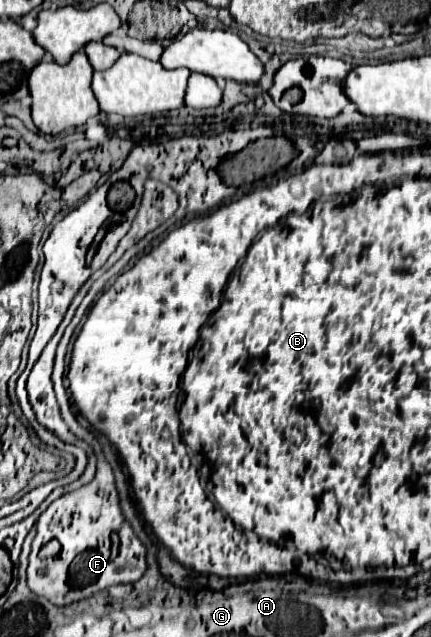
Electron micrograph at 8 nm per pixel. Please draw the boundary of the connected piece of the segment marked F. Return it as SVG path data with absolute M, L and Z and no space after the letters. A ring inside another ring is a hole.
M113 272L103 274L89 290L89 294L85 296L83 304L79 306L73 322L67 326L59 348L57 348L57 356L55 356L55 370L53 370L53 384L55 384L55 392L57 392L57 400L61 406L61 416L67 422L69 430L87 440L95 454L97 454L97 474L93 478L93 482L89 482L87 486L81 486L79 490L67 492L61 498L57 498L37 520L37 536L33 540L33 552L29 556L29 568L27 568L27 584L29 588L37 594L47 598L49 602L53 602L55 606L65 606L71 602L79 602L83 598L87 598L93 592L105 590L109 586L115 584L127 584L127 582L137 582L145 570L147 570L147 550L143 546L143 542L137 538L137 534L133 532L133 528L129 526L129 522L125 522L123 514L121 514L121 506L119 506L119 494L115 488L115 478L113 478L113 470L109 466L109 462L105 462L103 456L103 444L91 434L87 432L75 418L75 414L71 412L69 406L69 398L67 398L67 390L63 384L63 374L65 374L65 354L67 354L67 346L69 340L73 336L75 326L79 324L79 320L83 318L85 310L89 308L89 304L93 302L93 298L99 294L99 290L103 290L103 286L107 284L107 280L113 276ZM57 540L61 550L57 556L47 558L41 556L41 550L51 542ZM73 566L73 580L69 578L69 568Z

